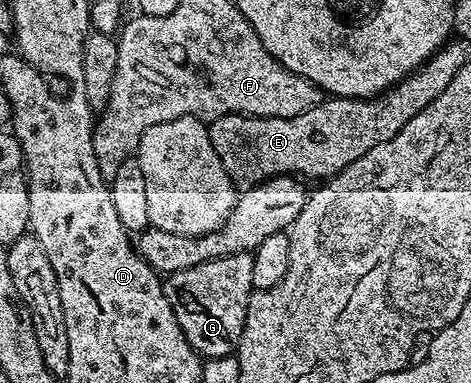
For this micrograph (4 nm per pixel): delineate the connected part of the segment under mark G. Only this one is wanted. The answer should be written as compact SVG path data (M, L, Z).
M235 253L218 259L210 259L206 263L198 263L198 267L190 267L186 271L169 273L163 278L164 294L194 351L201 358L231 357L236 352L236 344L240 342L242 327L246 323L246 307L253 295L254 259L252 253Z

